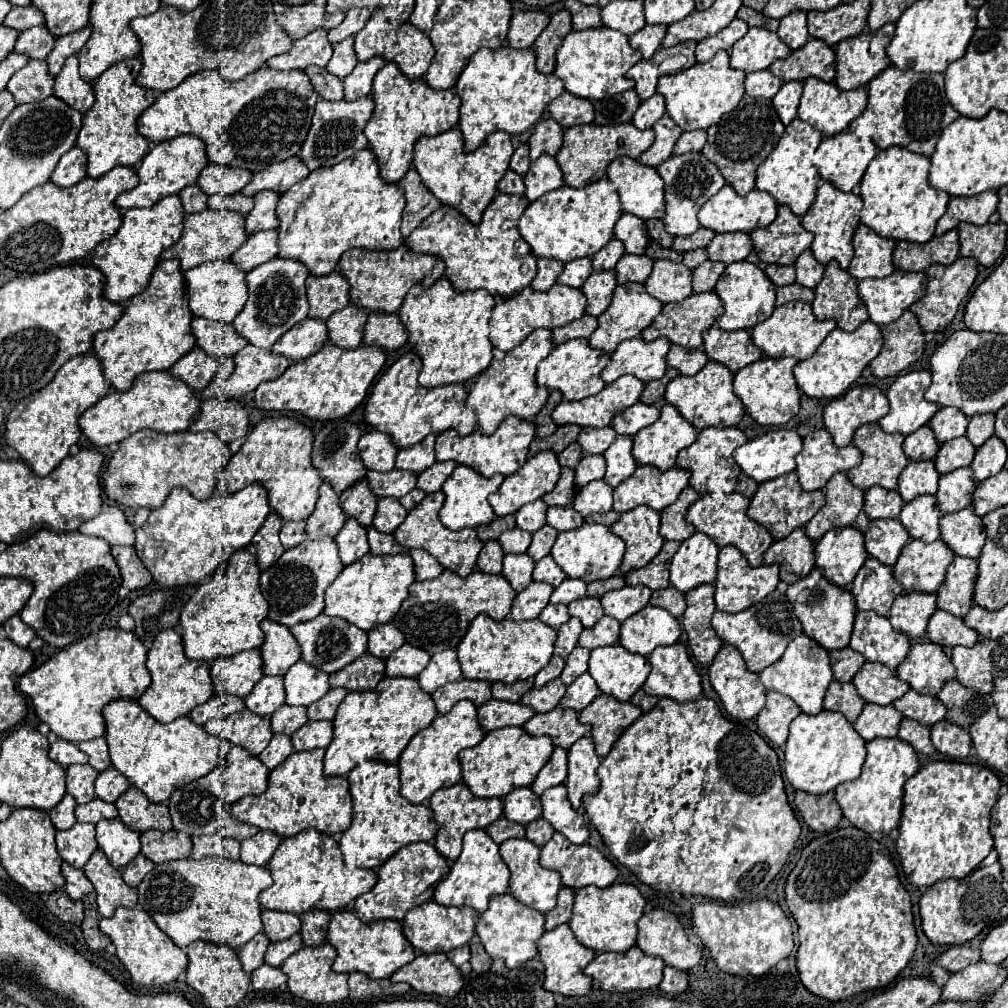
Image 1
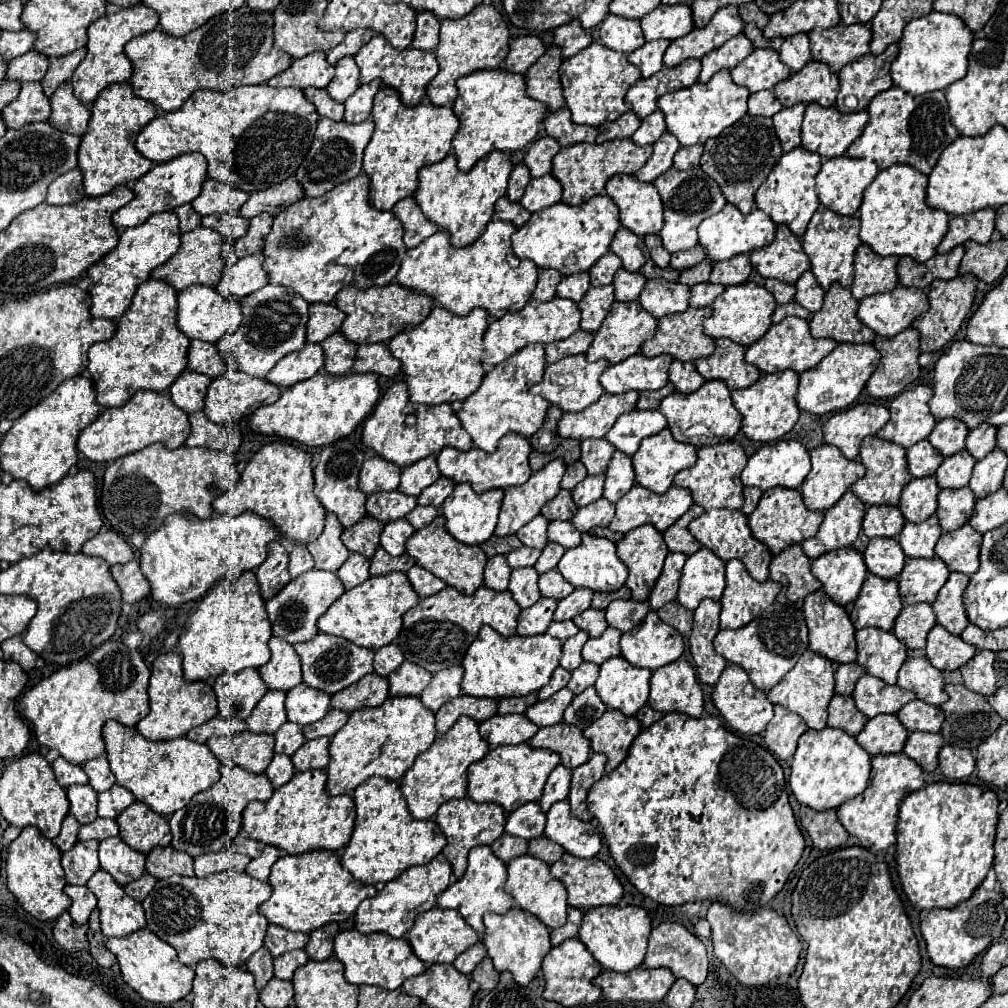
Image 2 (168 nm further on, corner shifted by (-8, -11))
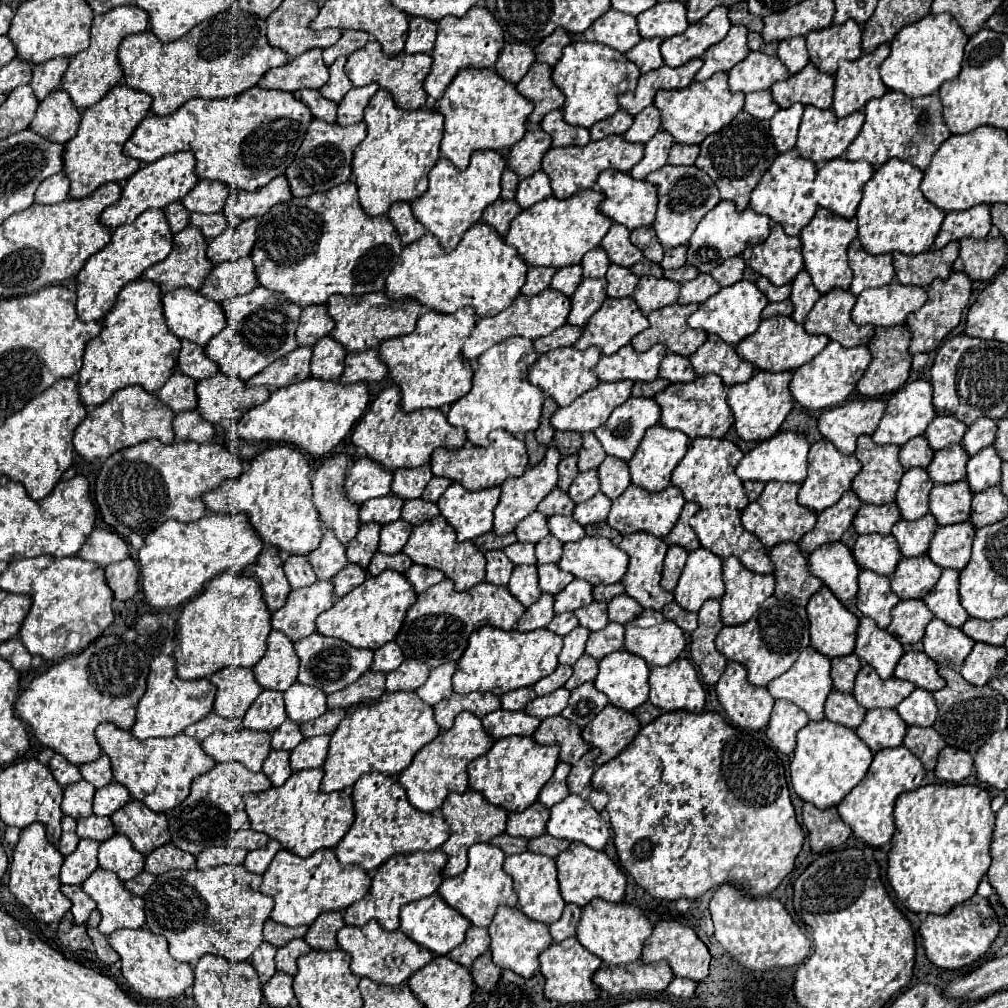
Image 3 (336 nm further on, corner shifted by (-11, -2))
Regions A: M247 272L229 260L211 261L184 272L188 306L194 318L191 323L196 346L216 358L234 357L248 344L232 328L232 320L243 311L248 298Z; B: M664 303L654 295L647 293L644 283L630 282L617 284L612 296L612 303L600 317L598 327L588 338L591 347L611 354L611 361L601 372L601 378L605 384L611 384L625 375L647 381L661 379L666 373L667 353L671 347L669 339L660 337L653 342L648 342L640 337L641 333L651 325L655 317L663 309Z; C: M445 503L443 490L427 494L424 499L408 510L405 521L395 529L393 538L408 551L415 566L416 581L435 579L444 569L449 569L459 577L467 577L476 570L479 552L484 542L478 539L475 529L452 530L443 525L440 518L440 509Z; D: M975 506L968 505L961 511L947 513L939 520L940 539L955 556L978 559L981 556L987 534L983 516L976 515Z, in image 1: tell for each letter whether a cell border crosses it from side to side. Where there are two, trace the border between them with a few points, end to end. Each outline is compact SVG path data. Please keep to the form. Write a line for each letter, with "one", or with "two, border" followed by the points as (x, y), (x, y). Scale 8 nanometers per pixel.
A: two, border (194, 317), (213, 318), (219, 322), (231, 323)
B: two, border (639, 336), (623, 340), (612, 351), (612, 354)
C: two, border (407, 550), (424, 548), (444, 568)
D: one

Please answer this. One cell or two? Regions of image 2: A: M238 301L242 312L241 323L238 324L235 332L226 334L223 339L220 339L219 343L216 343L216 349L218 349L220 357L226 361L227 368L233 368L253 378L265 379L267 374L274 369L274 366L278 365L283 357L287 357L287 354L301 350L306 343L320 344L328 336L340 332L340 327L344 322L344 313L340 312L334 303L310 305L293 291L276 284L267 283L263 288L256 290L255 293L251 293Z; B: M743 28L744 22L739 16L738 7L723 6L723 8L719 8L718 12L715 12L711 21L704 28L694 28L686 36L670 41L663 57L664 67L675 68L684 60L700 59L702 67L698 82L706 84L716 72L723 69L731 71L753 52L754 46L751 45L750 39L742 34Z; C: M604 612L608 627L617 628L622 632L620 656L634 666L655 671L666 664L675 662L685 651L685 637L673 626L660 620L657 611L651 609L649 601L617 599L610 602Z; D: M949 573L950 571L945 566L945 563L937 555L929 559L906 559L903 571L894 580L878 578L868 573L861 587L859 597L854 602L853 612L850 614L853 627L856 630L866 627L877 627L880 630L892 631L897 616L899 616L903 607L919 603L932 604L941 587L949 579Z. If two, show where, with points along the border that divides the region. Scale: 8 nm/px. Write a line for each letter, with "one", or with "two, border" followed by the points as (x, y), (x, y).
A: two, border (309, 304), (305, 327), (306, 342)
B: two, border (741, 33), (737, 33), (717, 48), (699, 58)
C: two, border (651, 609), (637, 625), (622, 633)
D: two, border (896, 579), (899, 599), (903, 606)

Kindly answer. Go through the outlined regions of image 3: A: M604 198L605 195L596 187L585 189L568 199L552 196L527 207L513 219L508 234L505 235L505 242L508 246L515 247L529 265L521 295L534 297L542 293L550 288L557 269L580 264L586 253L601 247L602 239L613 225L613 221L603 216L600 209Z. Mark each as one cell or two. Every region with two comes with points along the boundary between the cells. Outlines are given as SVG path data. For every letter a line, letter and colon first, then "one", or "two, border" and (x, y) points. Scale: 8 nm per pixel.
A: two, border (529, 266), (552, 266), (556, 269)

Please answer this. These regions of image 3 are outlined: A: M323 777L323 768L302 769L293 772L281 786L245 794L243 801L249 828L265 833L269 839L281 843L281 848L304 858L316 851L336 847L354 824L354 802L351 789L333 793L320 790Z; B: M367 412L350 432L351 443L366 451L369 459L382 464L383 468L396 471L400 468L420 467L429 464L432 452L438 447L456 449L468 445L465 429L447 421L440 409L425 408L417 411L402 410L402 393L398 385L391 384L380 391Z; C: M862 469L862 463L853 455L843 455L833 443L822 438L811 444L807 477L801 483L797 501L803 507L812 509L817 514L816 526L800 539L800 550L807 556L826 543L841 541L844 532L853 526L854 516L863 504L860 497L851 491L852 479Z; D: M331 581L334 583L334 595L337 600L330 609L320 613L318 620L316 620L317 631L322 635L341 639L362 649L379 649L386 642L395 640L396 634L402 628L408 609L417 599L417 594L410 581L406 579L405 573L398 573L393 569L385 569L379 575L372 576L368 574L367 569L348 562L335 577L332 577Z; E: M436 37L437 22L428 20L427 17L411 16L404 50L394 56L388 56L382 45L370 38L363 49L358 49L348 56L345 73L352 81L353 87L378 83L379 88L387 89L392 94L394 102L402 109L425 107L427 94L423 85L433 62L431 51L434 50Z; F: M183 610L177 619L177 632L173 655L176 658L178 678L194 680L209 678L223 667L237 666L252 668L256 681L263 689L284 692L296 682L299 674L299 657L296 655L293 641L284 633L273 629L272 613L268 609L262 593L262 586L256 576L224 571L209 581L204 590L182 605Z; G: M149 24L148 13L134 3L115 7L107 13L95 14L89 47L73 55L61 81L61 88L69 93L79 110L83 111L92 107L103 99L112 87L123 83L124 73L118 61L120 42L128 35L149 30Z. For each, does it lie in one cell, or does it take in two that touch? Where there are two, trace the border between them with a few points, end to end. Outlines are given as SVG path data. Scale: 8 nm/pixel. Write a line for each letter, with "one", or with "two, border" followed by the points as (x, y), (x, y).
A: one
B: one
C: two, border (850, 490), (834, 504), (824, 508), (817, 514)
D: two, border (369, 575), (360, 584), (337, 598)
E: two, border (402, 50), (408, 53), (428, 52), (430, 54)
F: two, border (272, 628), (267, 634), (265, 653), (252, 668)
G: one

